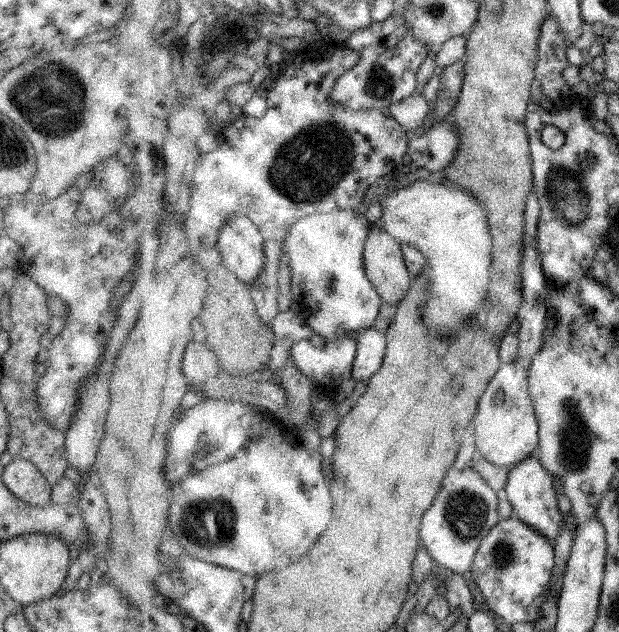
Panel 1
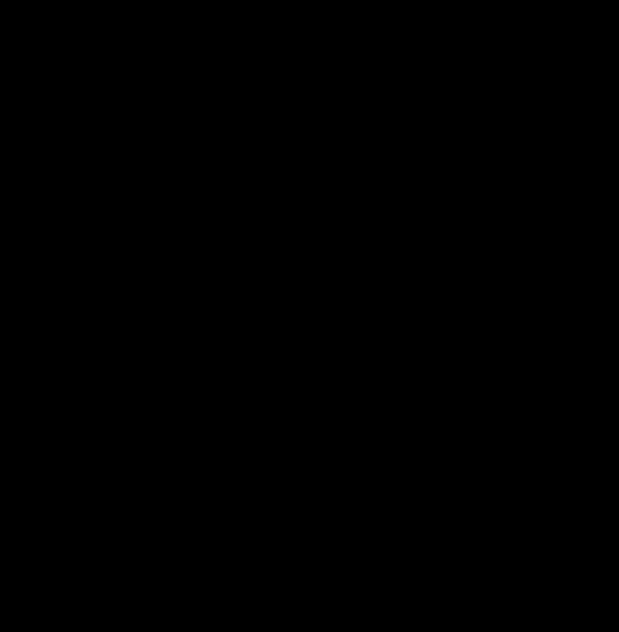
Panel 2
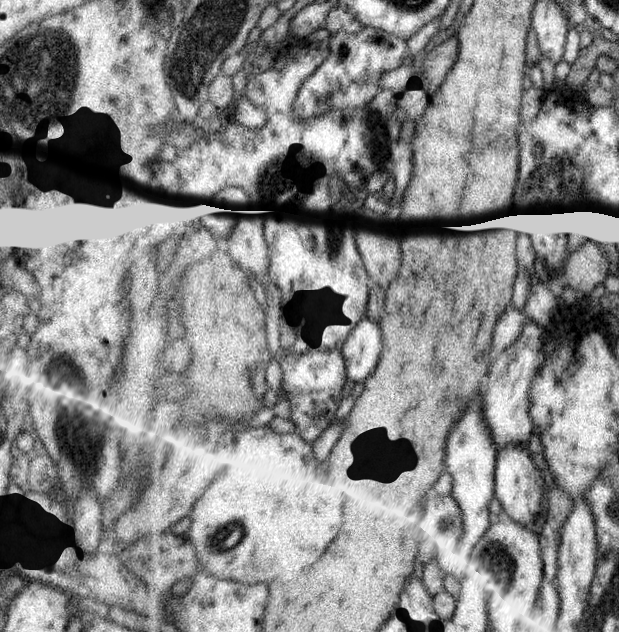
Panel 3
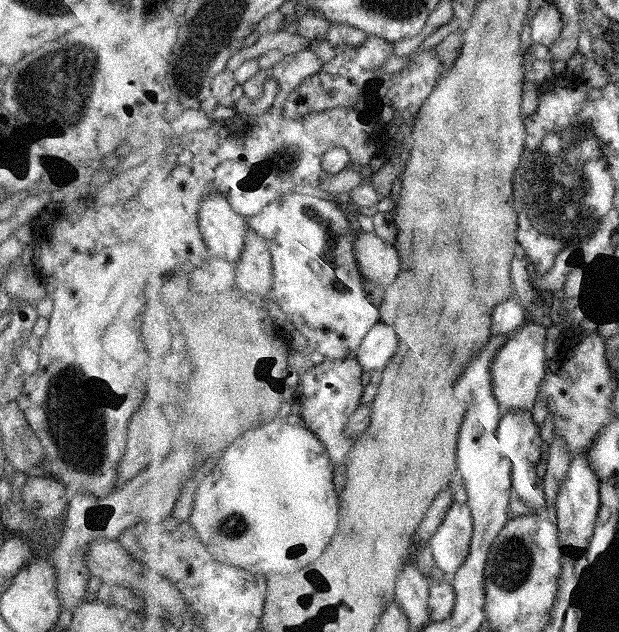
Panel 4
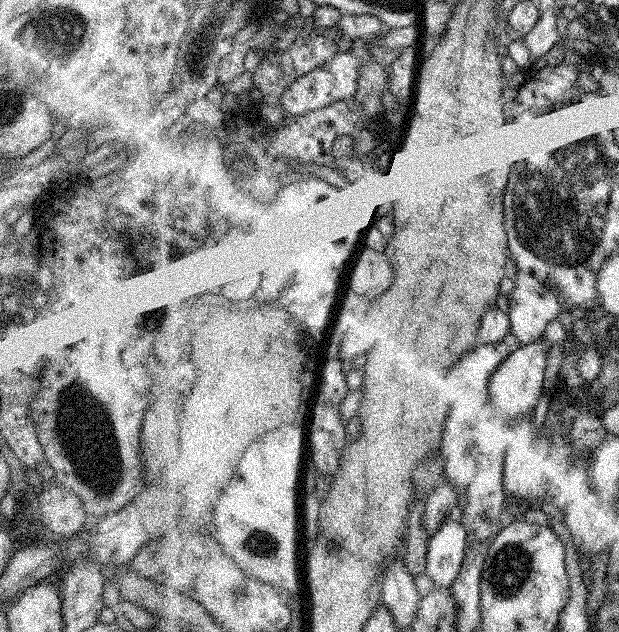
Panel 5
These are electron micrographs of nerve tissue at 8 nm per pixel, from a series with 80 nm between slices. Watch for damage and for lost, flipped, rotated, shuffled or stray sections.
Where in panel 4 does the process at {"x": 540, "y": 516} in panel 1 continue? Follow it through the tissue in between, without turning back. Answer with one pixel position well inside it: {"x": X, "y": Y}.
{"x": 520, "y": 448}

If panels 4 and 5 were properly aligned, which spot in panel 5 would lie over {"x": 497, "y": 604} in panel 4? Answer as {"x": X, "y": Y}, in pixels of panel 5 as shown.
{"x": 494, "y": 614}

